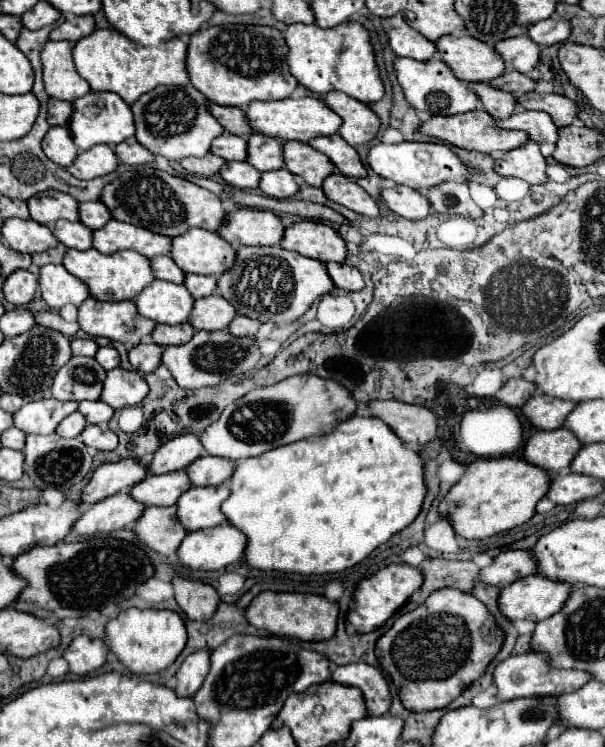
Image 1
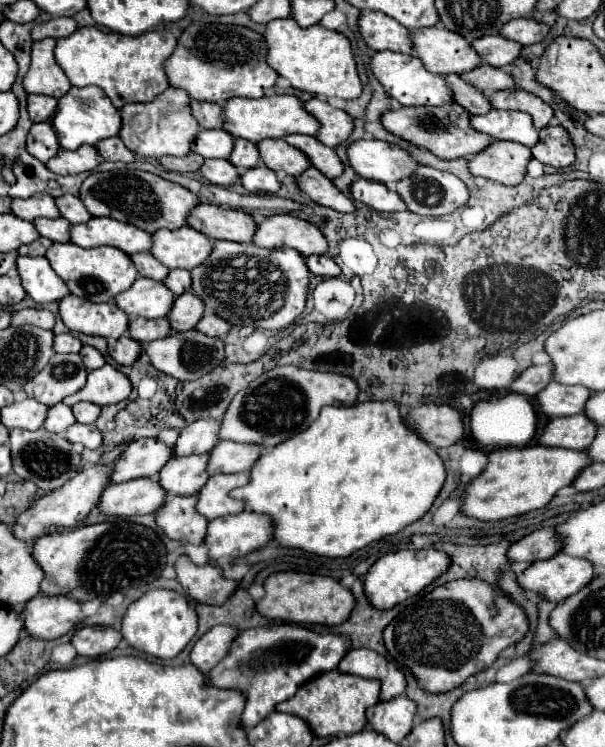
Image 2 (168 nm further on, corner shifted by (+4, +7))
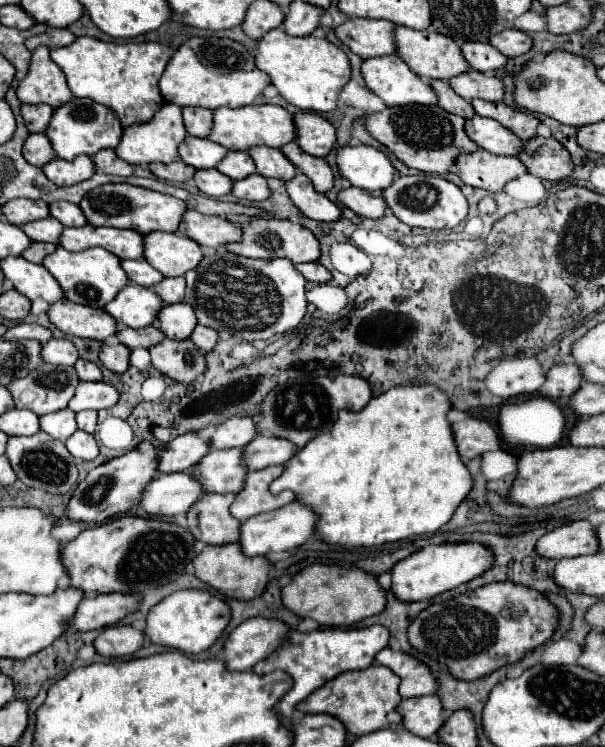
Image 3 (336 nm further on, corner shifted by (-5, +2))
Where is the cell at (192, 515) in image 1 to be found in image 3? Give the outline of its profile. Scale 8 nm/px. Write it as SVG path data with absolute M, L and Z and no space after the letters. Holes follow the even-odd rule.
M272 465L260 471L250 471L246 479L246 487L238 493L236 501L230 507L230 513L236 519L246 521L254 515L274 511L292 503L296 499L296 493L292 491L282 491L278 495L270 493L270 483L276 477L280 477L282 471L284 471L284 465Z

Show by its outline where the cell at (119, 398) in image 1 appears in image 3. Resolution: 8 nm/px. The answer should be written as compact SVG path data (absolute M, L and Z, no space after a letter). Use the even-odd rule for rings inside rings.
M102 381L98 383L80 383L76 387L76 393L72 397L72 401L68 403L68 409L72 409L74 413L80 413L84 409L108 409L112 405L116 405L118 401L118 393L116 389L112 389L112 385L106 385Z

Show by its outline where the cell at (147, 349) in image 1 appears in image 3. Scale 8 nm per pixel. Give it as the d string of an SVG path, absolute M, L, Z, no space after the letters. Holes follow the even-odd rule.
M122 343L116 345L102 345L100 349L100 361L106 369L114 371L114 373L124 373L128 369L128 357L130 357L130 349Z

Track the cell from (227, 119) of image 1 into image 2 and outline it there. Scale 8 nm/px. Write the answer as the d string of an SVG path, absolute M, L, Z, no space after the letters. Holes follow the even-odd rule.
M191 102L191 110L195 110L195 118L201 128L221 128L223 126L223 108L213 102Z

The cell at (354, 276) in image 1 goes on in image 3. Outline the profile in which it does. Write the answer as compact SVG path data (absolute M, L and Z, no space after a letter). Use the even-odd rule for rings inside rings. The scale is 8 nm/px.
M298 263L296 269L300 271L300 275L306 281L312 281L312 283L328 283L332 277L330 271L326 267L322 267L320 263Z

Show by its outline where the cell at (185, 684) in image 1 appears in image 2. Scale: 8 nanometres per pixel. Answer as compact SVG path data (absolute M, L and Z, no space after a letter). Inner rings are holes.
M213 626L207 634L203 634L195 642L195 646L189 654L191 664L199 672L207 674L227 654L227 648L229 648L233 636L237 636L235 628L231 628L231 626Z

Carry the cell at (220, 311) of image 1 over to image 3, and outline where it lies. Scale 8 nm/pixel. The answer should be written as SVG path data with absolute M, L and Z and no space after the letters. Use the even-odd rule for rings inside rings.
M188 303L164 305L156 313L158 329L174 341L184 341L190 337L192 329L196 327L196 315L192 315L192 307Z

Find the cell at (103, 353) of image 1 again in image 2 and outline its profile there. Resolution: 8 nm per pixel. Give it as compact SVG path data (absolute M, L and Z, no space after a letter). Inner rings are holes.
M83 346L81 348L81 356L83 356L83 364L87 364L89 370L101 368L105 364L105 356L97 348L93 348L93 346Z

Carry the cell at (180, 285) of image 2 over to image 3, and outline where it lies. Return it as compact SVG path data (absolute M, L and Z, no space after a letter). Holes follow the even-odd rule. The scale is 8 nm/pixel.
M174 277L174 279L162 279L158 285L152 287L154 293L164 301L164 303L180 303L184 301L184 277Z

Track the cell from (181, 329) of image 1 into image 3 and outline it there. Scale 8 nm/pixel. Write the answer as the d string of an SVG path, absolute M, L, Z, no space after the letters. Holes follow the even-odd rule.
M154 325L142 327L142 329L128 329L128 327L118 327L116 331L118 341L122 341L128 349L138 349L138 347L152 347L158 345L164 335L160 333L160 329L156 329Z

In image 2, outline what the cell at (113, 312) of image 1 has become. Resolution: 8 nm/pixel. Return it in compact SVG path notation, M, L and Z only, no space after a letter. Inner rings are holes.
M69 294L59 302L59 314L69 330L81 334L117 340L129 330L129 316L113 302L93 304Z

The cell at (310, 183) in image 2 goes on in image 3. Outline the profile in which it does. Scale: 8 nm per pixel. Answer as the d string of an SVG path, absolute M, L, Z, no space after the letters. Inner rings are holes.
M296 173L294 179L290 179L286 183L286 191L288 191L288 197L292 199L292 203L296 205L296 209L302 215L306 215L308 219L330 223L330 221L338 221L342 217L338 203L332 203L332 201L328 201L326 195L316 193L312 189L312 183L302 173Z

